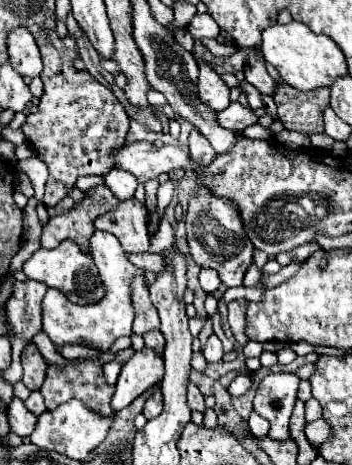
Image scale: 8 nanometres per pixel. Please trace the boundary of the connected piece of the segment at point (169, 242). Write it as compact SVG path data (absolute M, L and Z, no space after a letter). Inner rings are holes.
M162 219L158 231L150 237L150 253L162 253L164 249L172 247L174 245L174 231L172 231L172 225L168 221Z

